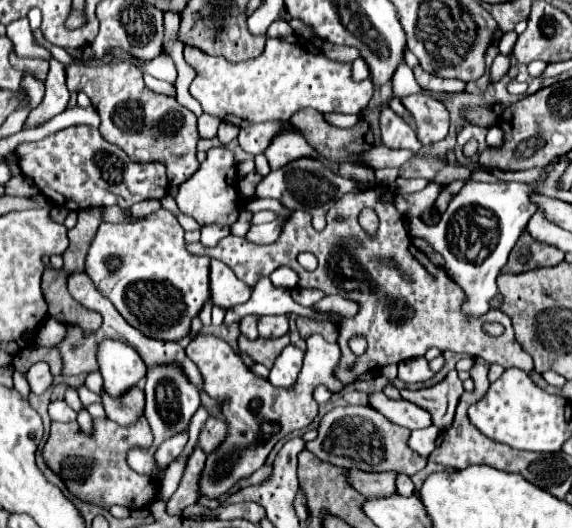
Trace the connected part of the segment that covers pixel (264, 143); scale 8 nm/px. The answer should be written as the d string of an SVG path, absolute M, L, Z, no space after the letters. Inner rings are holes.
M266 121L266 123L256 123L240 129L238 141L240 147L246 153L260 155L266 151L266 147L272 143L274 137L278 137L282 131L290 127L290 121Z

